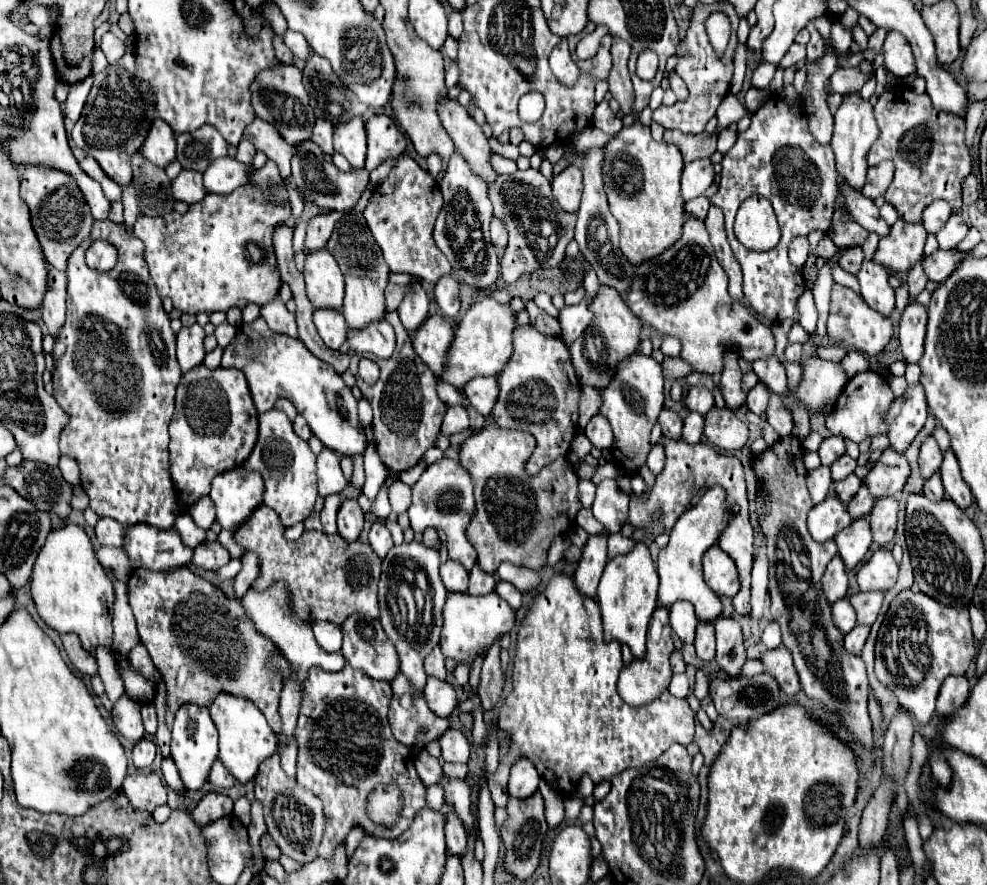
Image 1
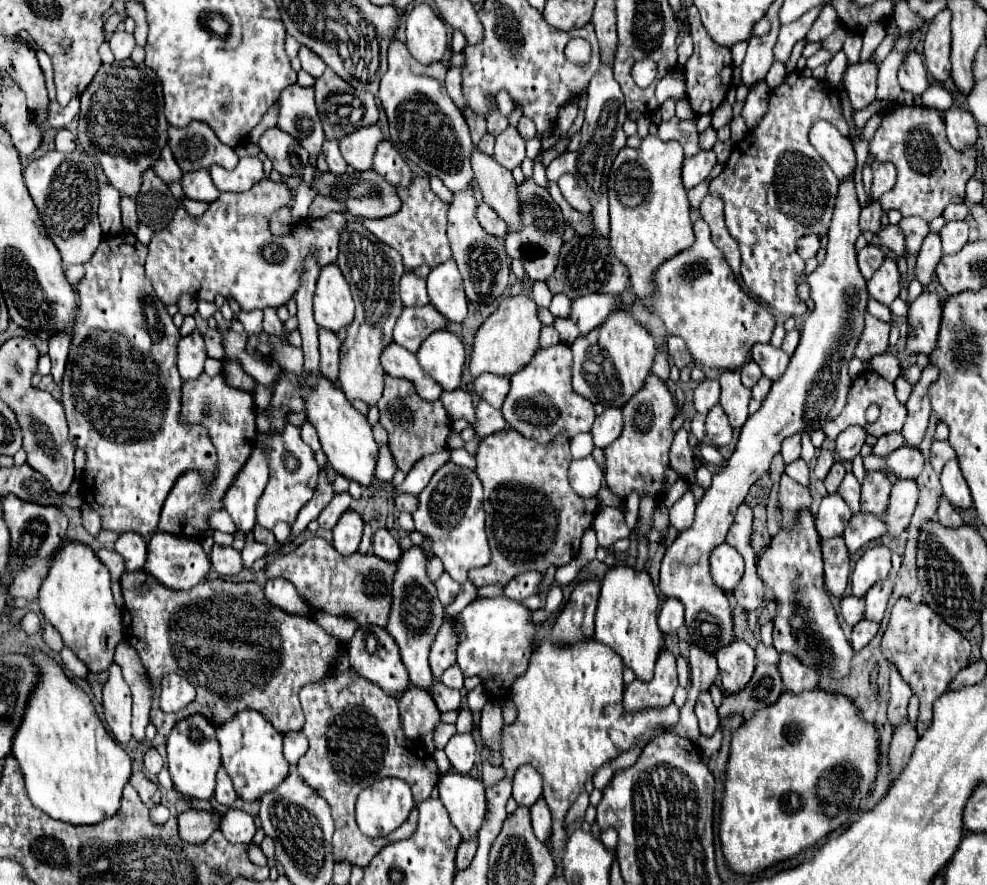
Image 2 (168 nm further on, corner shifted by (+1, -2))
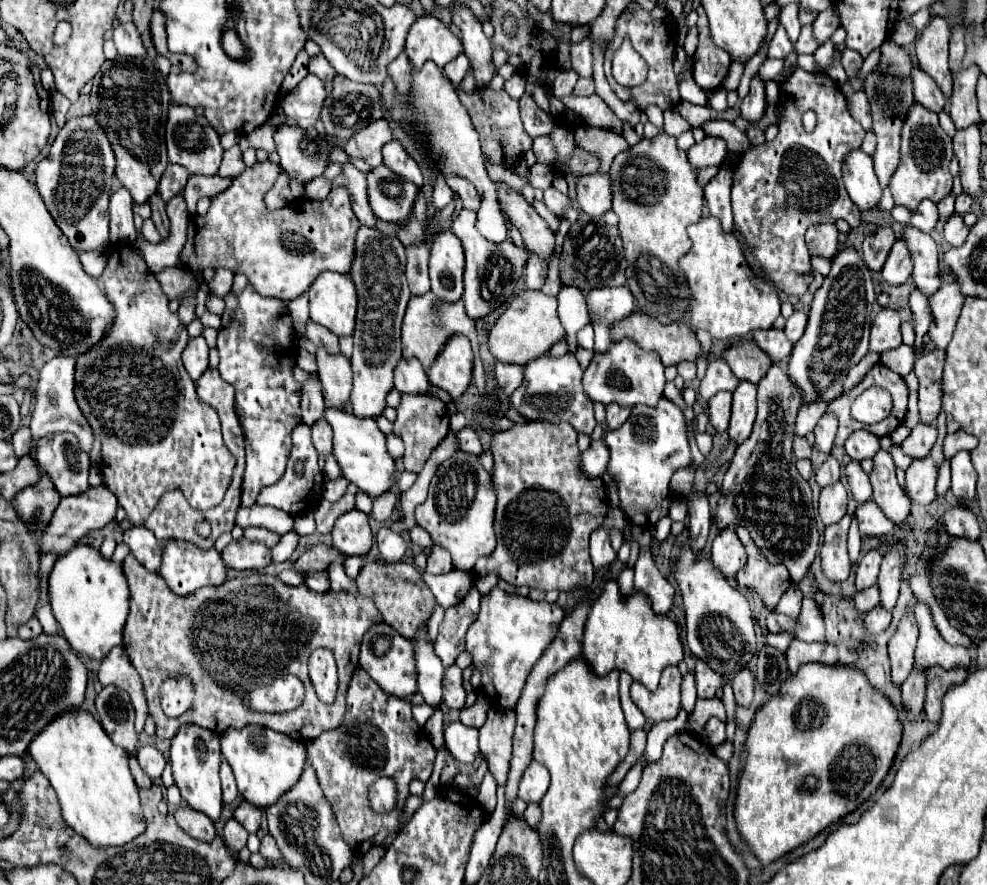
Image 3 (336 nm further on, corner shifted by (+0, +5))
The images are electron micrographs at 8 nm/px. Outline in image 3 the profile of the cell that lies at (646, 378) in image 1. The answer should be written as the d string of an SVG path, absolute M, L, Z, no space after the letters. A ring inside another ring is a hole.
M662 396L658 406L650 408L646 404L636 404L628 420L604 436L610 450L608 470L618 484L620 506L626 512L630 524L634 526L654 526L660 518L668 514L672 492L668 490L670 478L678 468L690 466L690 446L686 434L686 420L682 410Z

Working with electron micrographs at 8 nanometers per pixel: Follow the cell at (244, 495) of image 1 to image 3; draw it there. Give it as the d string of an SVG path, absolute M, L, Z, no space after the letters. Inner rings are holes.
M248 284L246 290L236 298L232 294L224 296L226 310L222 314L222 326L218 334L218 352L220 352L220 374L226 382L230 382L236 388L236 412L242 420L244 436L246 436L246 472L242 482L242 496L240 506L250 508L256 502L256 496L260 490L268 484L278 482L282 478L286 460L290 456L292 448L292 428L300 422L300 390L302 384L298 384L292 378L292 366L296 362L298 346L290 338L292 332L292 318L288 314L286 302L276 298L262 298L256 294L256 290Z

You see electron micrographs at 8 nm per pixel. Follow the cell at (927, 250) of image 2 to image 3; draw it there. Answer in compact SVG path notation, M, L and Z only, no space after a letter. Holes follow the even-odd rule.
M948 194L942 202L938 202L938 224L944 224L954 214L954 196Z

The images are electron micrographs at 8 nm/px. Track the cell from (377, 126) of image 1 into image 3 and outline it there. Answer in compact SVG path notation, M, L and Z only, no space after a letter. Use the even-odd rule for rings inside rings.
M392 140L388 142L384 148L382 148L382 154L384 154L384 164L394 170L398 176L414 182L416 186L422 186L422 170L418 166L418 162L414 158L410 158L406 154L406 150L400 146L398 140Z

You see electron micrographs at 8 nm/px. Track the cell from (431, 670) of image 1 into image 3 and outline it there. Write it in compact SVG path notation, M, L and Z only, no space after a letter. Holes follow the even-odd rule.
M470 588L462 604L456 604L454 608L446 610L446 616L440 624L440 632L434 644L434 650L442 660L444 668L452 666L458 654L464 652L464 634L476 620L478 604L480 604L480 594L476 588Z

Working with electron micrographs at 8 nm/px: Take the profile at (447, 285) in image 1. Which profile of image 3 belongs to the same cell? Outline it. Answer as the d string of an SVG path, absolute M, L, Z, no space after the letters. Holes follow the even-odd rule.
M440 232L430 250L432 292L446 302L458 302L462 296L464 250L460 240L450 232Z

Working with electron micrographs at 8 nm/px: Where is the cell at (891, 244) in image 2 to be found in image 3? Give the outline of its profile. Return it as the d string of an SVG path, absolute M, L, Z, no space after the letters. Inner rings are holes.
M904 226L902 242L908 246L914 262L912 278L916 288L920 288L926 296L934 294L940 288L938 280L938 246L930 234L920 232L914 226Z

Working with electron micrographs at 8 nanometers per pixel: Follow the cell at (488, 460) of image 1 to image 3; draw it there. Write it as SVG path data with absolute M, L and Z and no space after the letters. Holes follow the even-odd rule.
M522 422L514 424L508 430L492 434L490 452L494 456L492 482L496 492L496 516L494 530L498 546L486 558L478 560L474 566L476 578L482 578L490 572L498 574L508 584L530 586L538 590L570 590L574 586L590 586L594 580L594 566L588 552L588 538L600 526L606 510L608 498L604 482L594 478L590 480L578 468L580 450L576 446L578 432L572 424L542 424L542 422Z

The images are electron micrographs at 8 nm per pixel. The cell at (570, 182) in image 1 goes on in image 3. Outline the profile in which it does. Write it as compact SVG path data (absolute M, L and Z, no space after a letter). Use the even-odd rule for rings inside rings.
M596 172L590 176L578 176L576 180L576 200L580 208L590 216L602 216L610 210L610 176Z

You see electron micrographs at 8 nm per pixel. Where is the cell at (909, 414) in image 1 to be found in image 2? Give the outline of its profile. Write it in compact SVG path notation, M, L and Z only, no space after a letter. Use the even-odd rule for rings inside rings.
M929 363L923 373L921 379L917 381L917 385L913 387L913 393L907 401L907 423L903 427L903 437L907 445L919 445L923 441L923 435L927 431L927 423L929 423L929 415L931 415L931 403L929 403L929 385L935 383L935 379L939 377L939 369L937 365Z

